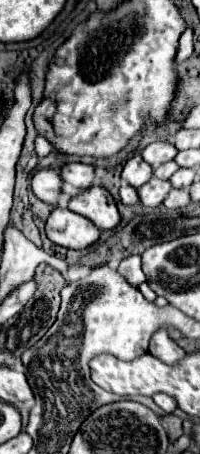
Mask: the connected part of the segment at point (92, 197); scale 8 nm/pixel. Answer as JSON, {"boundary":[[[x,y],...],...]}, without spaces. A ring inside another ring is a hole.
{"boundary":[[[92,186],[84,194],[70,200],[68,208],[90,222],[100,230],[114,230],[120,224],[120,214],[112,194],[102,186]]]}

